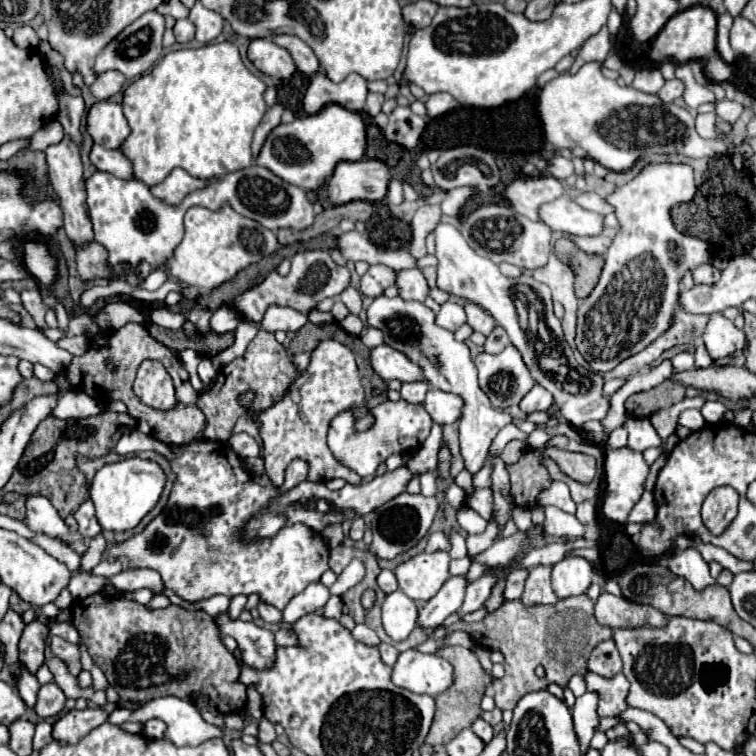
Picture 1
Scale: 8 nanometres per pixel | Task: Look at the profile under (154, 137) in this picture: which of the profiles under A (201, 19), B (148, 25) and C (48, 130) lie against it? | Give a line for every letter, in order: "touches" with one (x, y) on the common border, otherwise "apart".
A: touches (209, 43)
B: touches (150, 68)
C: apart

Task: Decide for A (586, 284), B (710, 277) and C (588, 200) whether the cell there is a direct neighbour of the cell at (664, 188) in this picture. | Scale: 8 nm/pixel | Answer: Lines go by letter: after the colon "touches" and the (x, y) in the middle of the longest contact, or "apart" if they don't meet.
A: touches (597, 281)
B: touches (701, 265)
C: touches (610, 204)

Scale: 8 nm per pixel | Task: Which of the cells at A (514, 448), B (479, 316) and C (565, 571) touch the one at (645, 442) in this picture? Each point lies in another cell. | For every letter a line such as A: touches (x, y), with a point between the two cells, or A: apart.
A: apart
B: apart
C: apart

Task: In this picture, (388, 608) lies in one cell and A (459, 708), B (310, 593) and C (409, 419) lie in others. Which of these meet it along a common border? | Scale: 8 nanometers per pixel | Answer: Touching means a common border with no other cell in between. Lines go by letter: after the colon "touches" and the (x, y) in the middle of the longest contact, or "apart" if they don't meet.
A: apart
B: apart
C: apart

